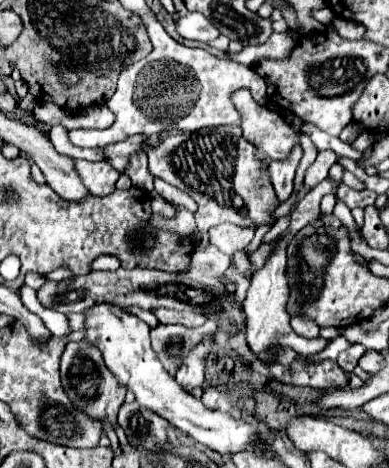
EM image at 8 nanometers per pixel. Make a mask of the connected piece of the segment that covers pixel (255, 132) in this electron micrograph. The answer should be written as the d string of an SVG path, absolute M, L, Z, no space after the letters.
M240 90L232 98L242 114L240 126L244 130L244 138L256 144L256 148L264 156L268 156L270 160L284 160L292 152L292 148L300 144L298 132L294 132L284 116L256 104L248 90Z

